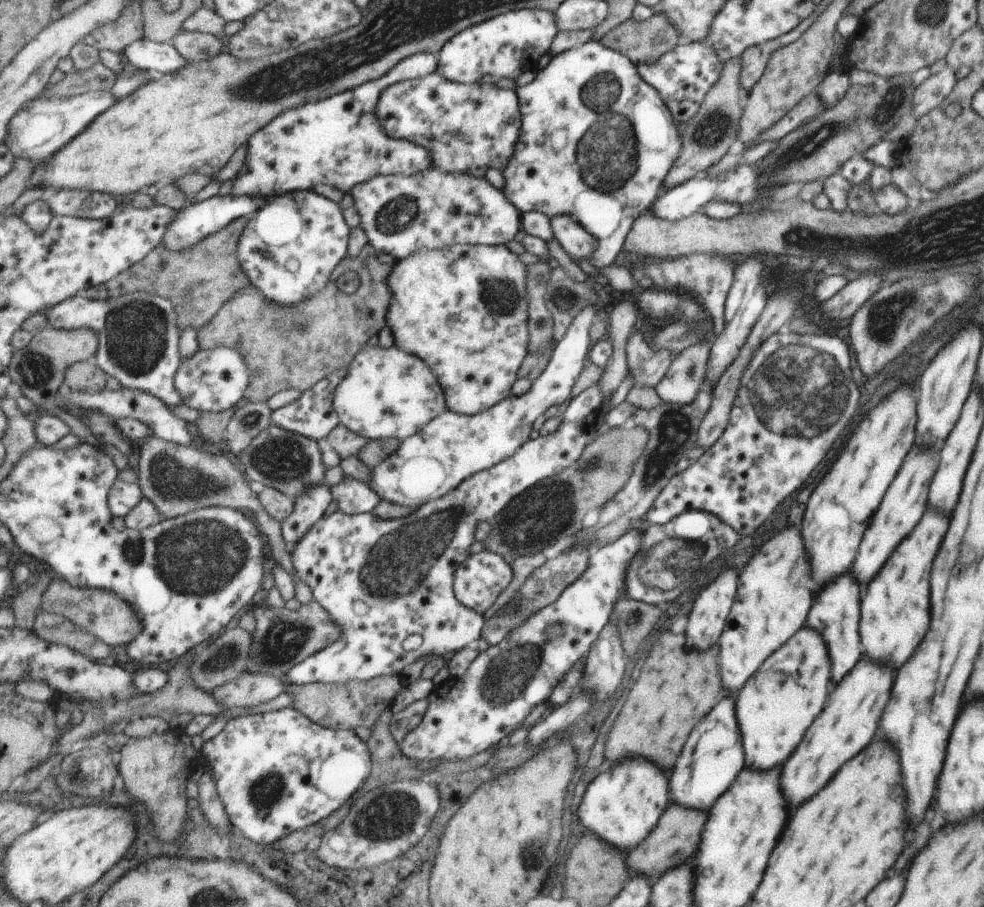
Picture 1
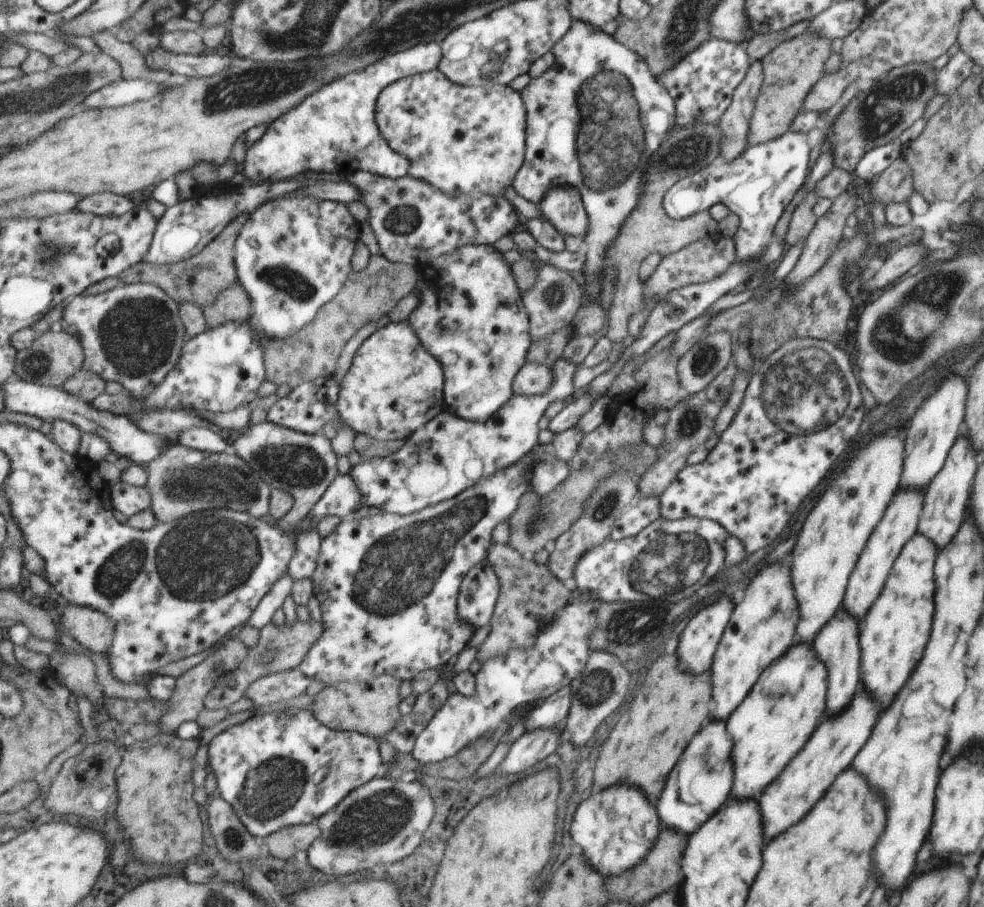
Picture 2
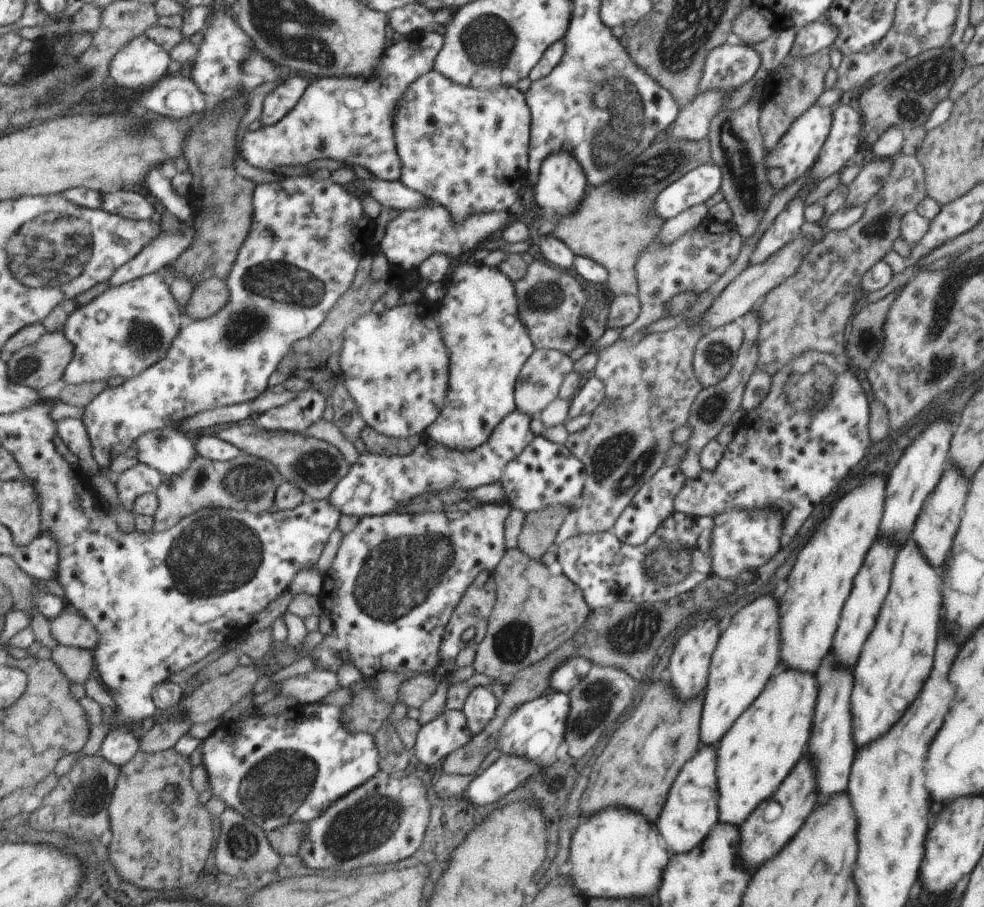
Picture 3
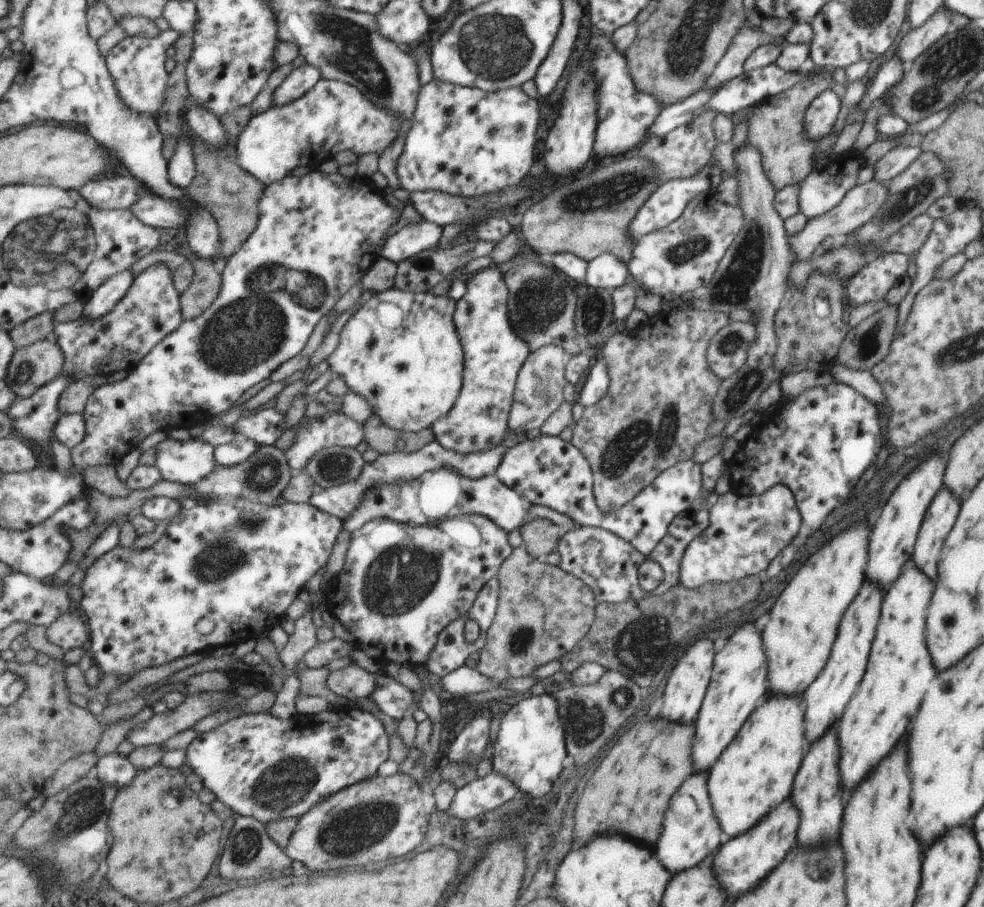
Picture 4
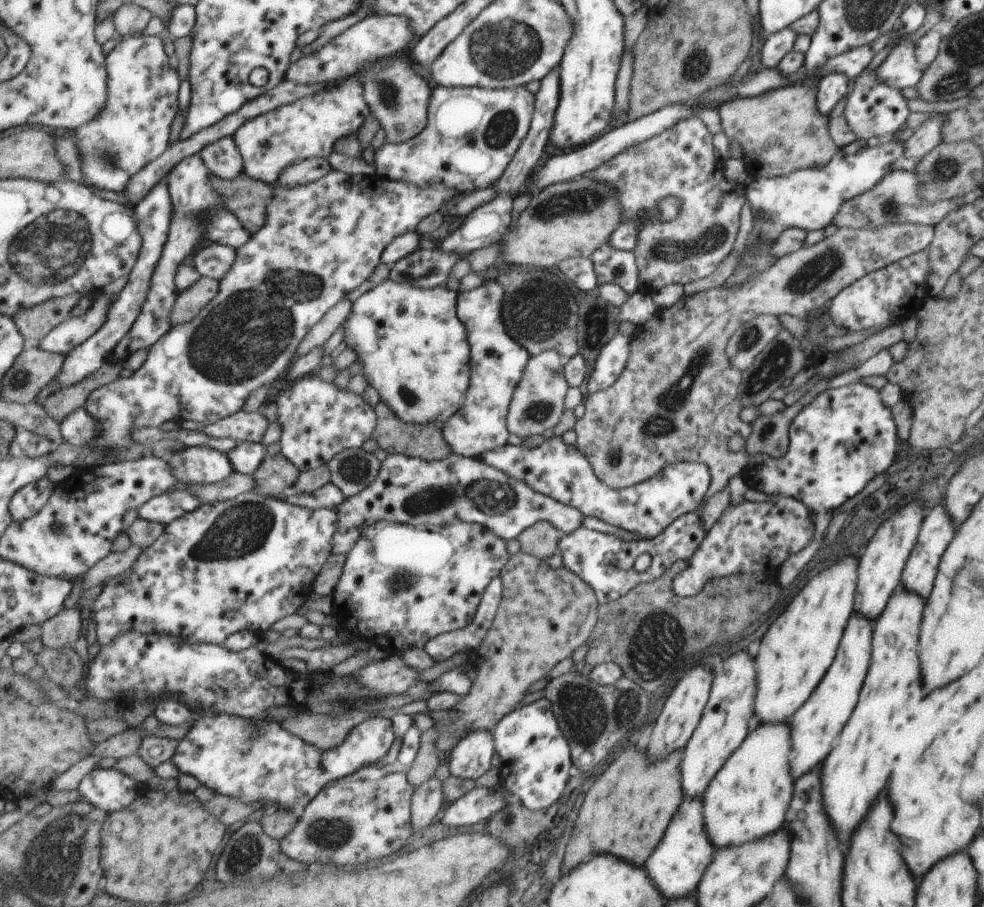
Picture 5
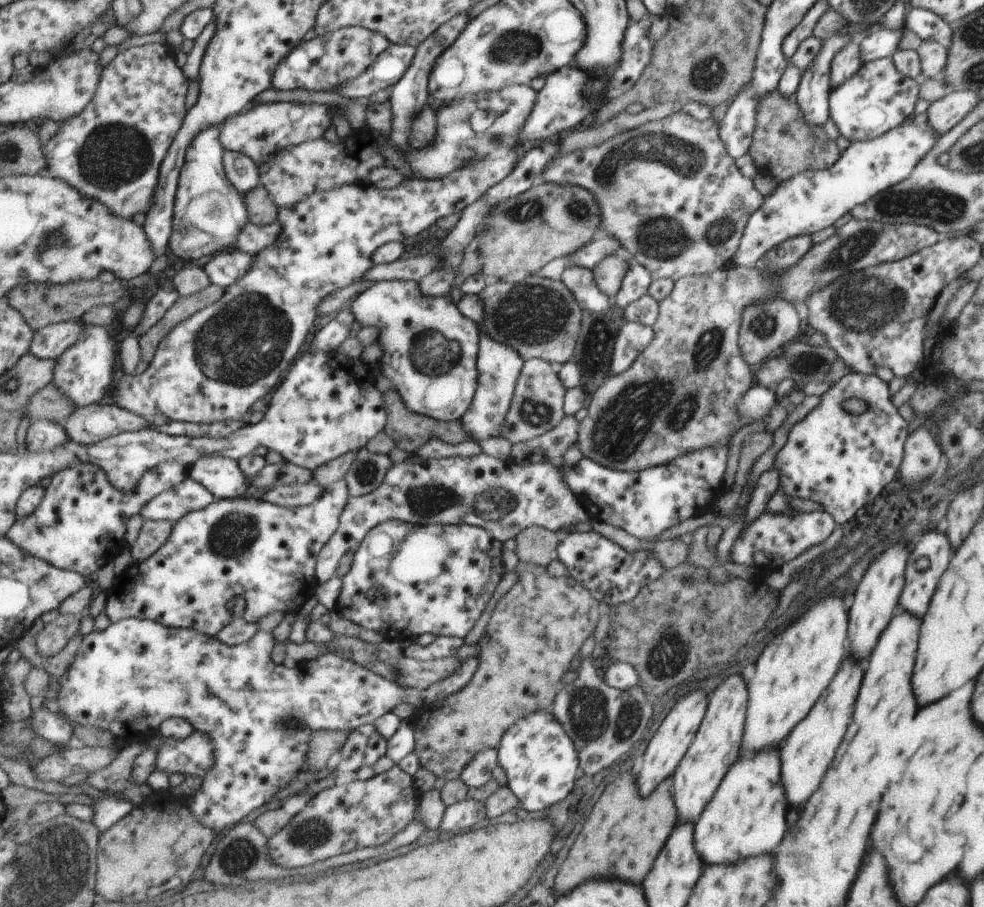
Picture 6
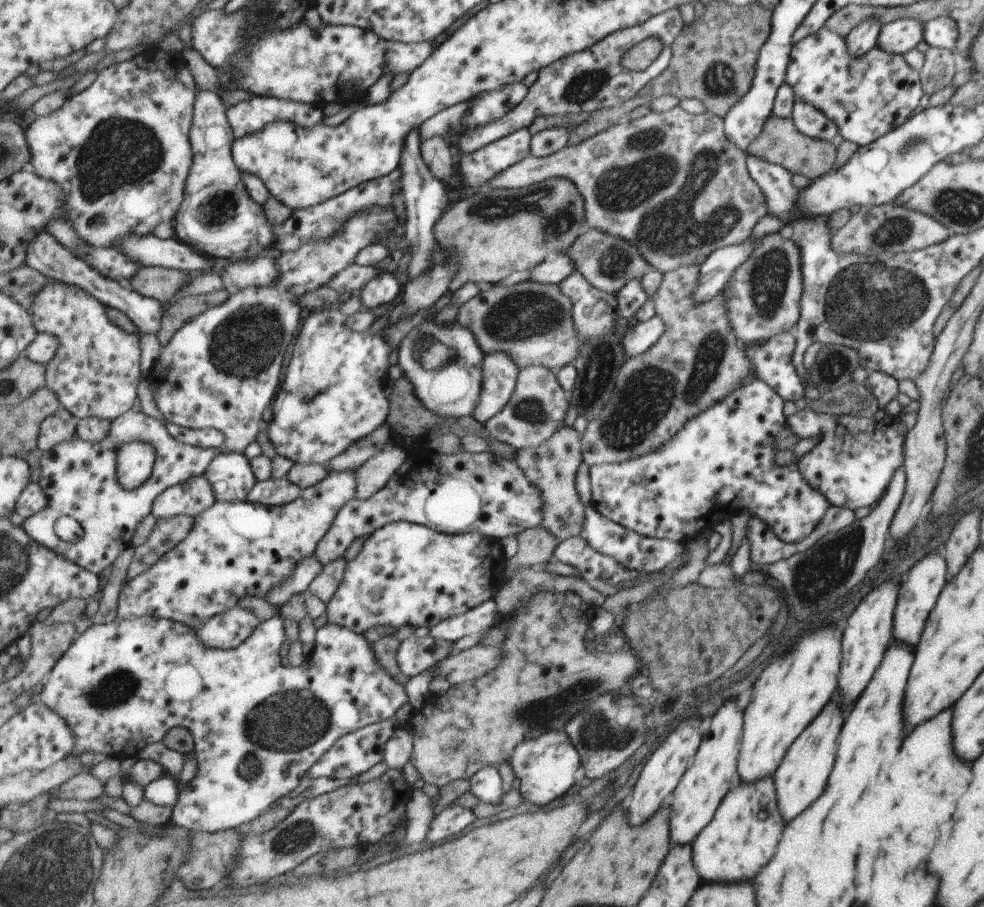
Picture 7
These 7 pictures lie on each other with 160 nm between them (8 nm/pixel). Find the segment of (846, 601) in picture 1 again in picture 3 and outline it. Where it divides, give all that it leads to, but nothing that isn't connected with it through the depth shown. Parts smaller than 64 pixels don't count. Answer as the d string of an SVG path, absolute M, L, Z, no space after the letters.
M831 654L821 660L821 668L817 668L815 676L821 680L821 704L817 704L817 728L813 728L813 744L809 744L809 754L817 760L817 780L821 780L821 794L831 796L845 790L849 764L855 750L849 718L849 694L853 688L853 676L847 668L837 670L833 666Z

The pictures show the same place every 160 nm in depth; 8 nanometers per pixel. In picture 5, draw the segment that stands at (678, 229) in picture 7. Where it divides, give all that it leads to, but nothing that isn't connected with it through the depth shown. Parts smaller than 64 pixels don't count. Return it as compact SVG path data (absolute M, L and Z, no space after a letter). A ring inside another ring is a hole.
M699 117L679 121L669 130L620 152L585 176L610 184L618 192L623 222L637 219L640 224L632 253L642 291L652 293L667 284L683 285L695 280L687 274L709 276L721 258L729 254L739 228L733 224L737 224L739 210L745 202L743 186L727 184L721 178L721 168L711 152L709 128L705 128ZM689 154L697 156L697 162L709 166L709 170L695 176L699 178L697 182L687 182L689 174L679 182L681 166L683 174L687 172ZM665 197L675 197L680 202L678 213L670 221L661 221L656 212L656 204Z

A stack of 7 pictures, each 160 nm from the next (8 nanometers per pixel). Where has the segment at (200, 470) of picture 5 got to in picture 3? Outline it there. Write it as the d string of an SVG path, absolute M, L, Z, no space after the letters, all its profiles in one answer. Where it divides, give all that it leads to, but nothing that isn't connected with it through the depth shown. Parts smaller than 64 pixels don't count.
M177 428L147 432L134 447L139 462L156 468L167 477L180 475L199 456L197 442L193 444L185 432Z

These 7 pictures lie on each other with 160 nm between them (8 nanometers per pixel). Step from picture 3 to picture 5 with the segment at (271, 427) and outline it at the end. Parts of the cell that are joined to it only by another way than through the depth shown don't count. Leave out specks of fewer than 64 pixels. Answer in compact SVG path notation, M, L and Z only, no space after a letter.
M239 410L227 418L206 424L201 431L211 438L231 438L239 442L260 443L267 434L267 428L269 428L269 420L263 414Z

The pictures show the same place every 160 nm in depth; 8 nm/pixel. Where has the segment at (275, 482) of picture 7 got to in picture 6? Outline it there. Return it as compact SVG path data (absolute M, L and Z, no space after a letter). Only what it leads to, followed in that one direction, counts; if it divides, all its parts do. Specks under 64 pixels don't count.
M315 482L307 484L281 485L277 484L265 492L254 492L261 499L281 505L282 507L300 507L315 504L323 495L326 489Z

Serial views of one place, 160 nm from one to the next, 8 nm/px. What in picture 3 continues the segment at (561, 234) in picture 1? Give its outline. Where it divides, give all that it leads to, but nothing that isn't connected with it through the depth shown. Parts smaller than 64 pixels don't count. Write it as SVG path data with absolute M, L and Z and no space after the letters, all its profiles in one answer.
M553 152L545 156L545 161L537 172L537 183L533 190L534 201L543 211L553 210L555 215L571 214L585 196L583 186L585 186L584 170L571 156L571 152Z

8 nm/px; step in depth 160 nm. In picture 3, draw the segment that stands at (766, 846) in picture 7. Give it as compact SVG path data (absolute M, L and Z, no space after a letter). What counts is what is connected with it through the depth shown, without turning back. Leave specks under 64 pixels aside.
M781 670L773 675L769 688L760 693L761 696L757 695L757 704L753 704L753 708L749 708L749 712L745 712L737 724L732 724L733 728L728 728L729 736L717 744L721 748L721 822L725 824L741 824L761 800L767 800L793 768L793 764L801 758L801 752L807 744L817 696L813 676L797 670Z

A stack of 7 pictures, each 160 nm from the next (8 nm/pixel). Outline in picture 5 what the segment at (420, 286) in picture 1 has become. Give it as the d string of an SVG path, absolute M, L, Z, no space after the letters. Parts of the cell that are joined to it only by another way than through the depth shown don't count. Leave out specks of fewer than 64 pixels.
M497 278L485 281L475 290L459 291L458 312L468 328L472 348L471 383L464 406L444 423L443 429L445 440L451 445L452 452L458 455L475 458L507 444L508 404L531 357L505 330L501 320L503 295L505 292Z

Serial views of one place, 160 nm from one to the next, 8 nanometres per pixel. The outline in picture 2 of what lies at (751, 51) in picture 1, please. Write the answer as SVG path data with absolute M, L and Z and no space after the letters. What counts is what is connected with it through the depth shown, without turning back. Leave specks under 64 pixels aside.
M750 60L744 77L733 89L729 106L717 120L717 126L722 132L721 160L733 160L746 147L748 120L764 77L761 61Z

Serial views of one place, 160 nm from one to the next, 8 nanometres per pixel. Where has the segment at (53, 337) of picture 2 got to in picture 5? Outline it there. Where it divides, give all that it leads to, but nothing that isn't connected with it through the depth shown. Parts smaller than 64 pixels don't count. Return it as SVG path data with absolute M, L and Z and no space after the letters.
M43 347L25 348L13 368L5 375L2 398L6 401L29 404L59 376L65 356L46 351Z

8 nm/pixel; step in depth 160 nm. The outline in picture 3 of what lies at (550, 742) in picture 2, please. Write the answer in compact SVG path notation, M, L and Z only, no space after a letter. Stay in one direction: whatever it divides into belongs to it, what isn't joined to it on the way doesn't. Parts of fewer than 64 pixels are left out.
M501 755L482 774L476 776L463 797L477 806L491 806L525 782L533 773L533 764L524 757Z

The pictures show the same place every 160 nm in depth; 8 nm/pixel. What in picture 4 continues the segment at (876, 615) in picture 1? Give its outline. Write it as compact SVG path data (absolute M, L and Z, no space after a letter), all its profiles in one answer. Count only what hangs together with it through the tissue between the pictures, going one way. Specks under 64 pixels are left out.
M910 562L883 595L881 614L861 678L861 688L857 688L857 696L849 700L849 708L845 708L843 728L837 728L841 754L839 776L845 788L855 788L901 738L907 722L917 716L919 702L931 680L937 676L925 648L925 608L929 604L931 590L933 584L925 572Z

